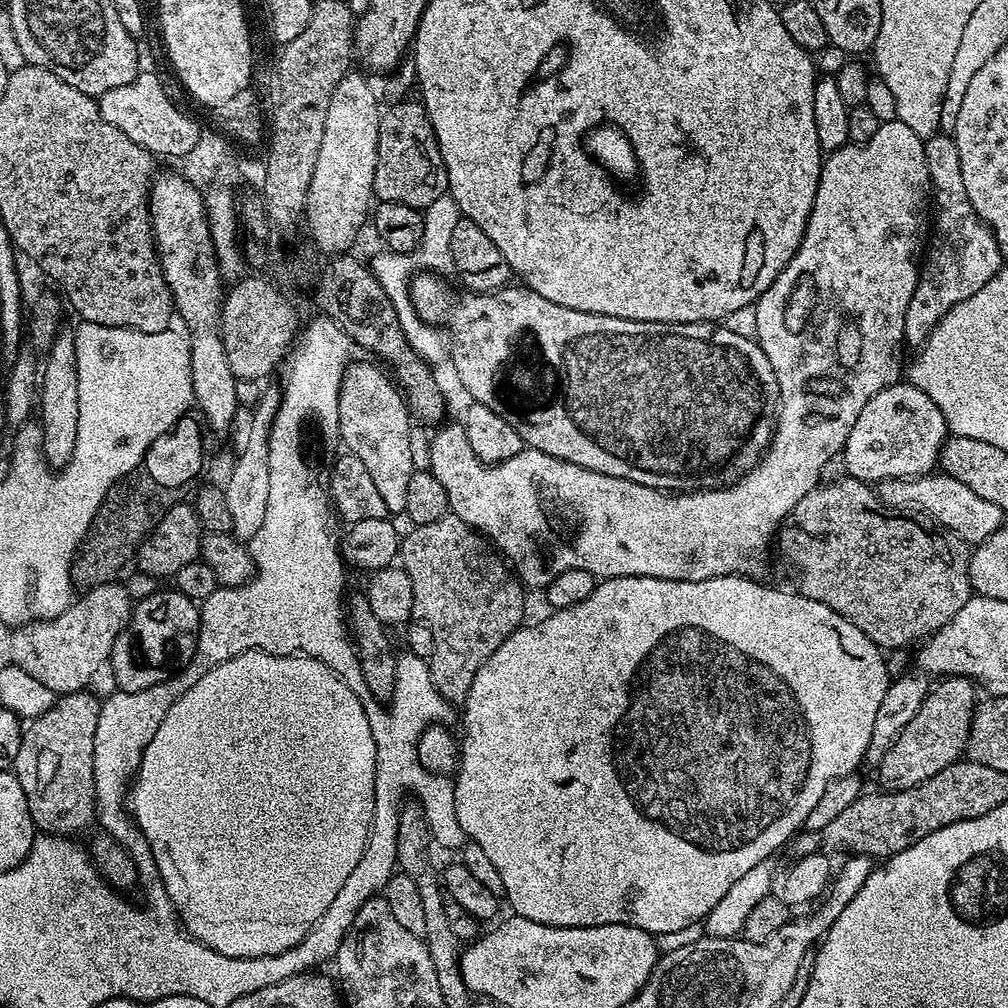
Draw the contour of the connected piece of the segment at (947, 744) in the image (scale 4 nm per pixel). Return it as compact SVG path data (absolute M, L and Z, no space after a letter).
M949 675L939 683L929 691L914 718L907 722L906 730L902 730L890 750L886 750L878 769L879 787L883 791L910 790L910 786L934 778L938 770L946 770L946 766L965 755L972 715L976 713L978 703L977 685L967 676L955 675Z

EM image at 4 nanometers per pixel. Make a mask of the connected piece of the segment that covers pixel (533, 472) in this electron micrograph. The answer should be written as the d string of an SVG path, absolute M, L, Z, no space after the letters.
M897 119L885 120L878 126L878 131L874 133L874 138L870 138L870 142L865 144L849 142L840 147L837 152L829 152L823 157L820 165L818 194L814 194L814 206L800 248L794 254L794 258L790 258L790 262L778 274L776 281L762 293L754 305L758 314L758 330L754 339L766 354L766 358L770 360L770 366L774 370L774 378L777 382L779 399L776 410L776 427L772 433L772 440L768 443L768 451L752 467L752 471L747 472L735 484L730 484L726 488L705 488L699 492L665 494L661 489L642 486L638 482L630 482L626 478L614 478L610 474L598 474L594 470L574 466L562 458L542 454L542 450L527 446L506 462L484 464L476 457L474 450L470 450L470 442L464 433L463 423L445 423L435 429L436 437L433 438L432 449L428 452L427 467L434 474L434 478L438 478L438 482L442 482L442 487L446 489L451 515L462 518L462 522L466 522L481 536L491 541L495 551L510 565L516 579L529 589L531 589L530 587L537 588L537 590L547 588L548 583L554 578L558 578L558 574L562 574L562 570L567 568L590 570L590 574L594 574L600 580L609 580L619 576L649 576L663 580L702 582L710 578L737 574L749 578L763 577L764 567L768 564L768 547L771 544L773 547L774 537L779 533L785 518L794 510L794 506L798 506L798 502L802 498L806 498L806 494L810 494L810 490L814 490L820 484L822 462L827 462L829 458L843 453L846 438L850 438L850 430L854 430L854 422L858 419L858 414L862 414L862 406L866 406L866 402L870 402L870 398L881 392L883 388L901 383L900 348L902 349L904 344L906 306L910 306L910 298L914 298L918 275L918 253L922 248L920 215L923 214L924 207L929 207L929 204L930 170L926 166L924 140L918 134L914 134L914 130L910 130L910 126L906 126L906 122Z

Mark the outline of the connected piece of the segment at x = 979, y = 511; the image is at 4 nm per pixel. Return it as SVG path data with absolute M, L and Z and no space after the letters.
M929 474L907 481L903 488L909 502L917 508L917 513L925 512L933 520L929 520L933 525L947 530L968 546L978 545L990 538L990 534L994 534L994 530L998 530L1000 523L1006 518L1005 512L994 506L994 502L986 502L986 498L974 494L974 490L966 486L966 482L958 482L958 478Z

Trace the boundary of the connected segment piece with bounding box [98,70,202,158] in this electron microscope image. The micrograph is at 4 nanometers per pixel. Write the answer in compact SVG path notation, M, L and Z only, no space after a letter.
M148 70L141 71L134 82L126 82L126 86L114 86L114 90L106 90L106 94L99 96L98 103L102 118L106 118L110 126L118 126L118 130L122 130L122 134L126 134L130 142L138 142L138 146L142 146L156 158L187 156L198 142L202 131L201 125L196 125L168 97L163 82Z

